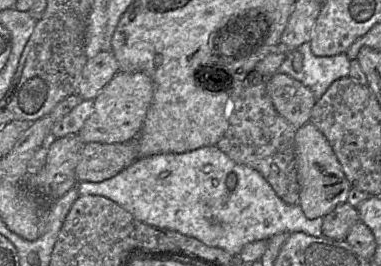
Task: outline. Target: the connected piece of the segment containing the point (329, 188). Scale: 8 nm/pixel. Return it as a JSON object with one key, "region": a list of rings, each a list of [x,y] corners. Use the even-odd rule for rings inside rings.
{"region":[[[308,122],[296,130],[295,153],[300,186],[299,205],[307,218],[323,218],[336,206],[347,202],[351,185],[327,139],[312,123]]]}

